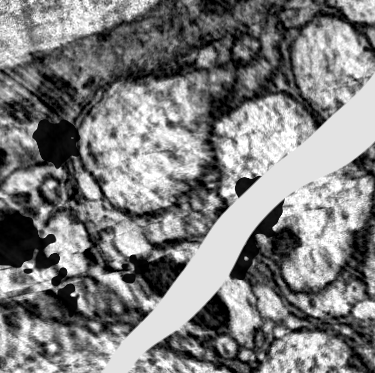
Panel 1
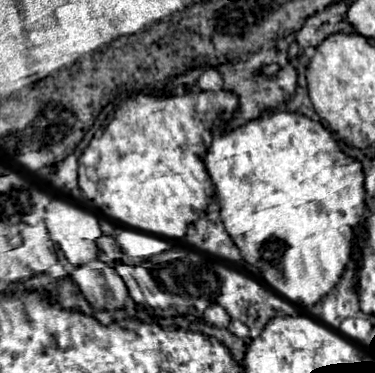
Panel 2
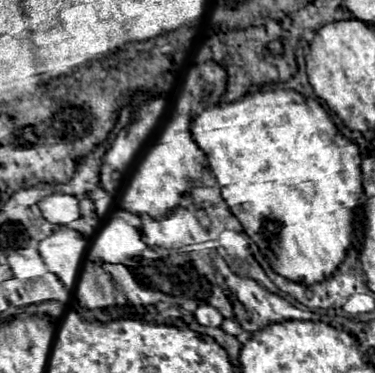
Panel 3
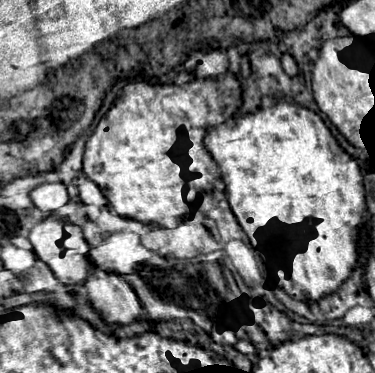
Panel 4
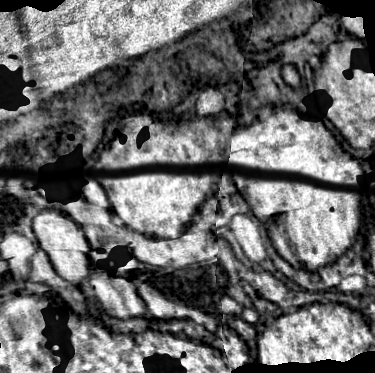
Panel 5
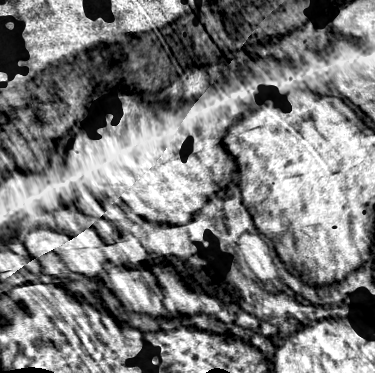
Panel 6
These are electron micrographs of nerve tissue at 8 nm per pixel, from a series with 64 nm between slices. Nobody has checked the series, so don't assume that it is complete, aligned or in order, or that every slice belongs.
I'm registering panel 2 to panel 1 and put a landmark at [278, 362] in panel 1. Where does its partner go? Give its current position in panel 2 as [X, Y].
[271, 342]

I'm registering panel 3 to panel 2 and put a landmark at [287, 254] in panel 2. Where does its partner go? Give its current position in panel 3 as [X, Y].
[286, 230]

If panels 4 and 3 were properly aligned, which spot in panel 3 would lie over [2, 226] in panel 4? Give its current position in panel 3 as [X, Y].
[10, 237]

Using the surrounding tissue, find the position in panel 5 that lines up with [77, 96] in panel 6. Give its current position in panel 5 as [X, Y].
[92, 122]

